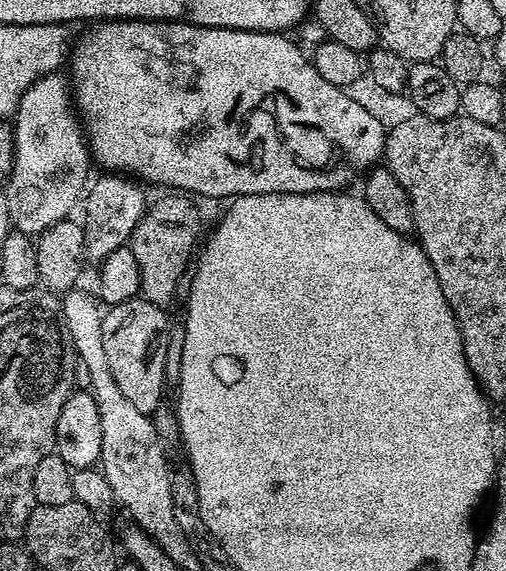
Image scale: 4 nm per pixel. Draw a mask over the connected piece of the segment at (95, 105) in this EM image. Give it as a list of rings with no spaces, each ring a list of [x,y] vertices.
[[[99,21],[91,24],[90,29],[82,37],[82,42],[75,44],[70,50],[68,58],[69,76],[72,78],[72,96],[77,112],[80,114],[80,120],[84,126],[84,132],[88,138],[90,152],[93,160],[103,165],[103,170],[113,171],[118,175],[129,175],[134,179],[141,179],[147,186],[150,185],[167,185],[167,190],[181,191],[186,195],[198,197],[226,197],[225,199],[233,199],[243,197],[244,195],[260,195],[261,193],[337,193],[345,190],[349,181],[354,181],[363,176],[367,171],[375,168],[383,160],[384,150],[386,147],[387,126],[382,126],[382,121],[374,113],[369,113],[360,102],[354,97],[349,97],[347,90],[341,85],[333,85],[328,83],[328,79],[324,79],[324,75],[320,75],[320,71],[316,71],[313,60],[309,56],[306,57],[289,41],[289,36],[282,33],[253,33],[252,31],[244,31],[243,29],[213,29],[207,25],[190,25],[187,21]]]

